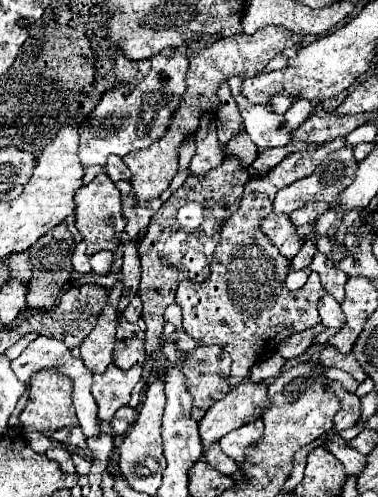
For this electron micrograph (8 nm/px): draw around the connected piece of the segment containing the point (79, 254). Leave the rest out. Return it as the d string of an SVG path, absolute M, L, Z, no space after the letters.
M78 241L76 243L76 251L73 251L72 254L72 266L74 271L80 273L80 275L90 273L90 263L88 263L88 255L86 255L84 241Z

